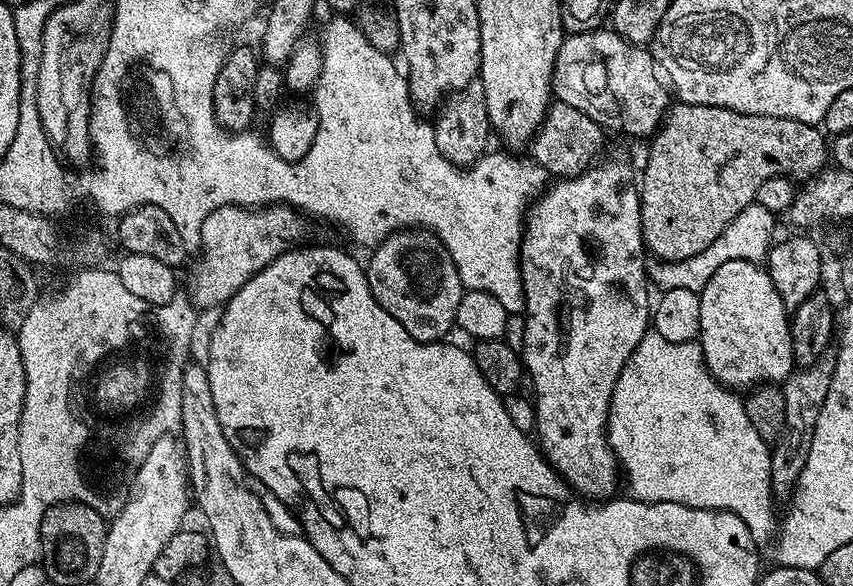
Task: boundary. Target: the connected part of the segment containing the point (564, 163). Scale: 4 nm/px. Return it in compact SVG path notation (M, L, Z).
M553 102L548 106L548 112L544 115L540 129L530 141L530 149L532 148L530 156L548 171L549 177L578 176L591 168L597 157L601 155L599 152L604 148L604 135L606 132L602 125L586 118L582 110L574 110L574 106Z

